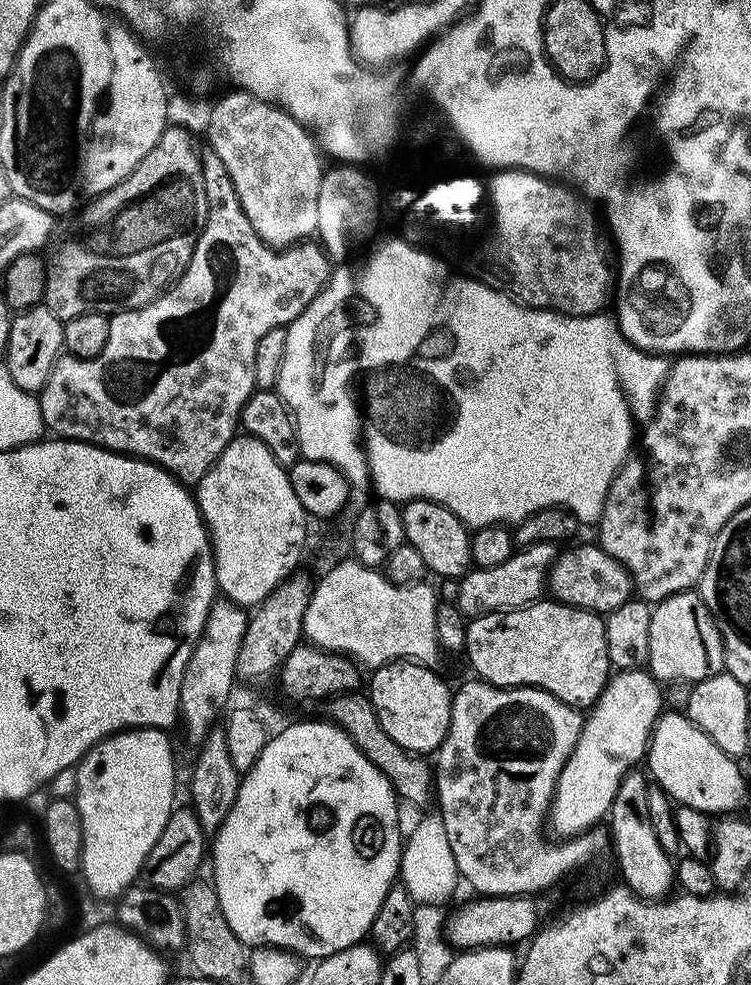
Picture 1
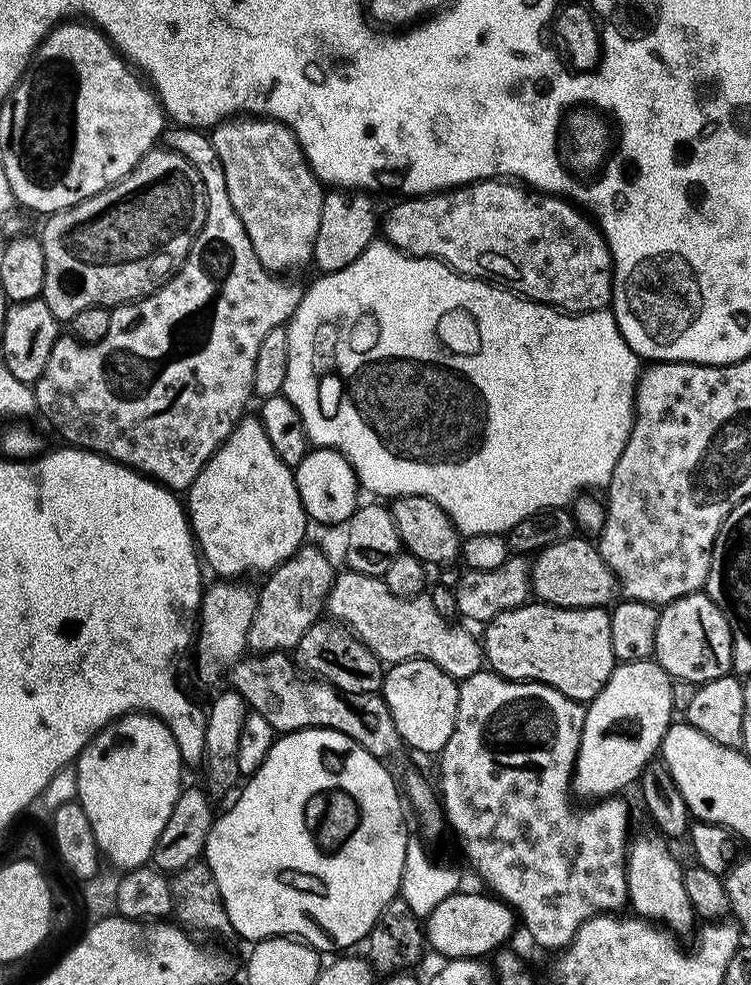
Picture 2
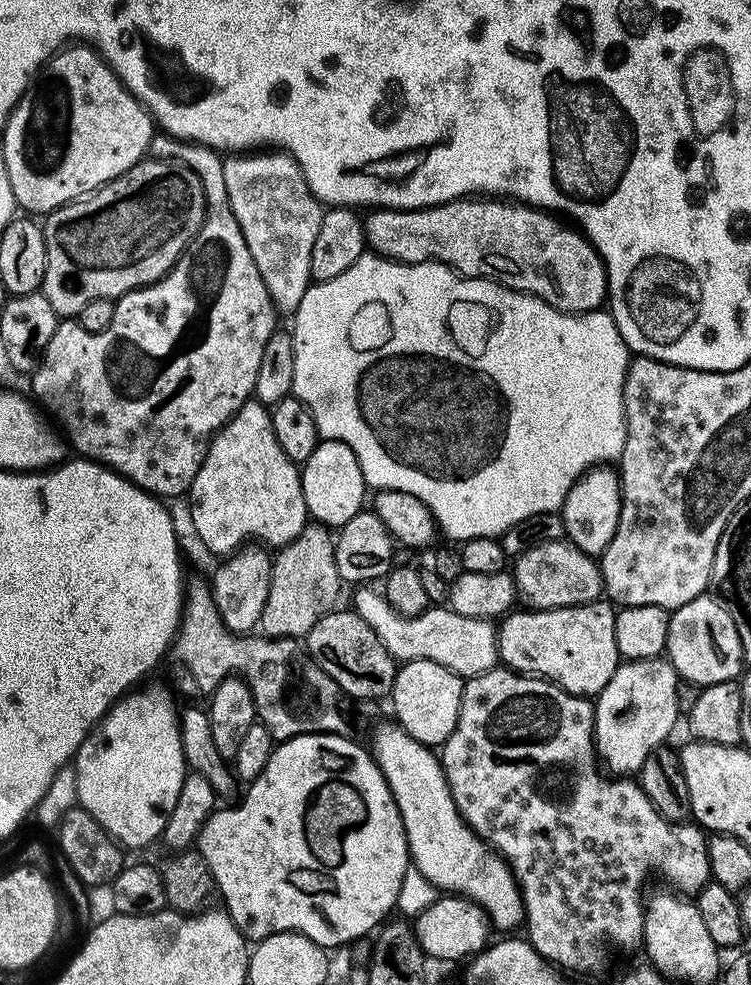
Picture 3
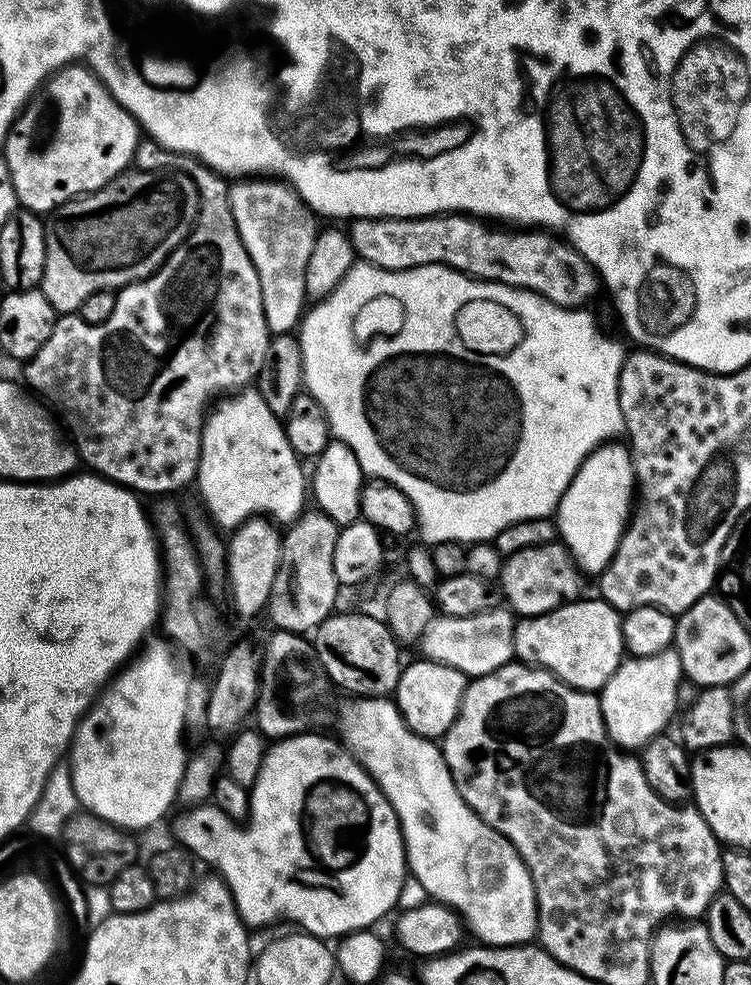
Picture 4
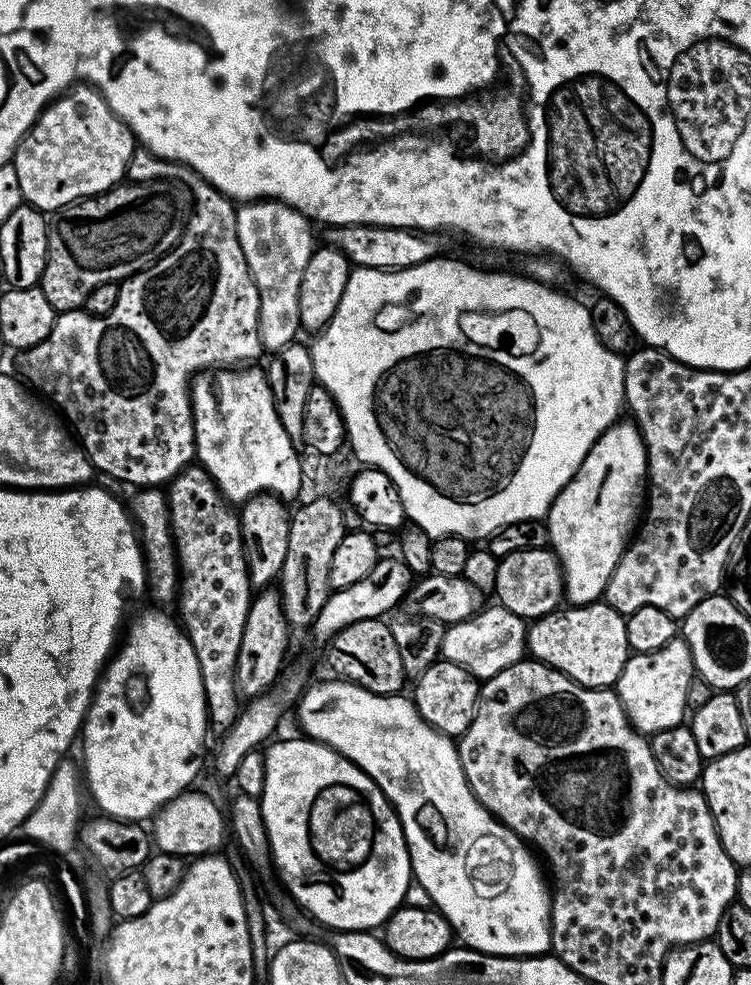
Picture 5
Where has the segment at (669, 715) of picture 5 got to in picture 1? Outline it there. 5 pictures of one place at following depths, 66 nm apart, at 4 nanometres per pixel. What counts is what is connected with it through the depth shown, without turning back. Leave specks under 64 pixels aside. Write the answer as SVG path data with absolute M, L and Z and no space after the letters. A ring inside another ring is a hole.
M637 670L634 672L617 671L608 681L604 692L596 703L592 705L587 713L588 721L583 721L579 729L576 745L572 747L570 755L561 763L560 776L556 779L556 793L552 795L550 805L550 824L557 832L557 837L571 838L579 836L580 833L597 827L601 823L600 819L607 817L612 810L614 794L618 794L618 786L627 772L633 771L636 764L645 759L648 741L652 738L652 730L656 727L656 721L662 715L665 707L664 692L661 681L657 680L651 672L647 670ZM636 728L636 740L640 744L608 744L608 740L624 740Z

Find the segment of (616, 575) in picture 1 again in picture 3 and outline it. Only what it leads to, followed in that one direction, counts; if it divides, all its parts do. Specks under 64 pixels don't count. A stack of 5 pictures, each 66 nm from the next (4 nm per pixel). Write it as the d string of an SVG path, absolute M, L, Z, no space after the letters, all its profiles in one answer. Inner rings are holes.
M567 538L545 542L542 546L534 546L534 550L526 550L526 554L515 557L510 571L516 579L517 597L521 601L525 600L529 609L537 612L594 604L601 599L604 591L604 579L597 557L584 552Z

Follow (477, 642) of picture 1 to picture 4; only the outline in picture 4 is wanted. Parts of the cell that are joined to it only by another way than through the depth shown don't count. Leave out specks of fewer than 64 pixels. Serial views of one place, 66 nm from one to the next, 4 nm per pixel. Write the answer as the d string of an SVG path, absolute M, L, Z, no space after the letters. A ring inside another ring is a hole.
M599 598L573 600L541 616L517 619L512 650L519 663L543 668L563 684L596 694L626 656L622 616Z

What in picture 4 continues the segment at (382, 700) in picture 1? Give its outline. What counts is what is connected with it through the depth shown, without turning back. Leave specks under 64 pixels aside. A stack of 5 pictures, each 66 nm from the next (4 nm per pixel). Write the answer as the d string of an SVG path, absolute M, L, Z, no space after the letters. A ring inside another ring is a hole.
M417 658L413 664L405 663L400 669L400 681L394 693L394 703L402 718L419 736L442 738L460 713L469 677L463 676L454 666L439 664L433 660Z

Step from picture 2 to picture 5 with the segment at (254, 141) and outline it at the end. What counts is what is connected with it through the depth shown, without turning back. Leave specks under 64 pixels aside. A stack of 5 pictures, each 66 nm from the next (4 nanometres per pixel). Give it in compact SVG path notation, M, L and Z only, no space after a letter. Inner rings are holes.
M277 200L246 202L237 207L236 236L258 286L260 343L267 351L277 352L293 343L301 329L299 274L303 272L314 247L310 227L311 221L300 211Z

